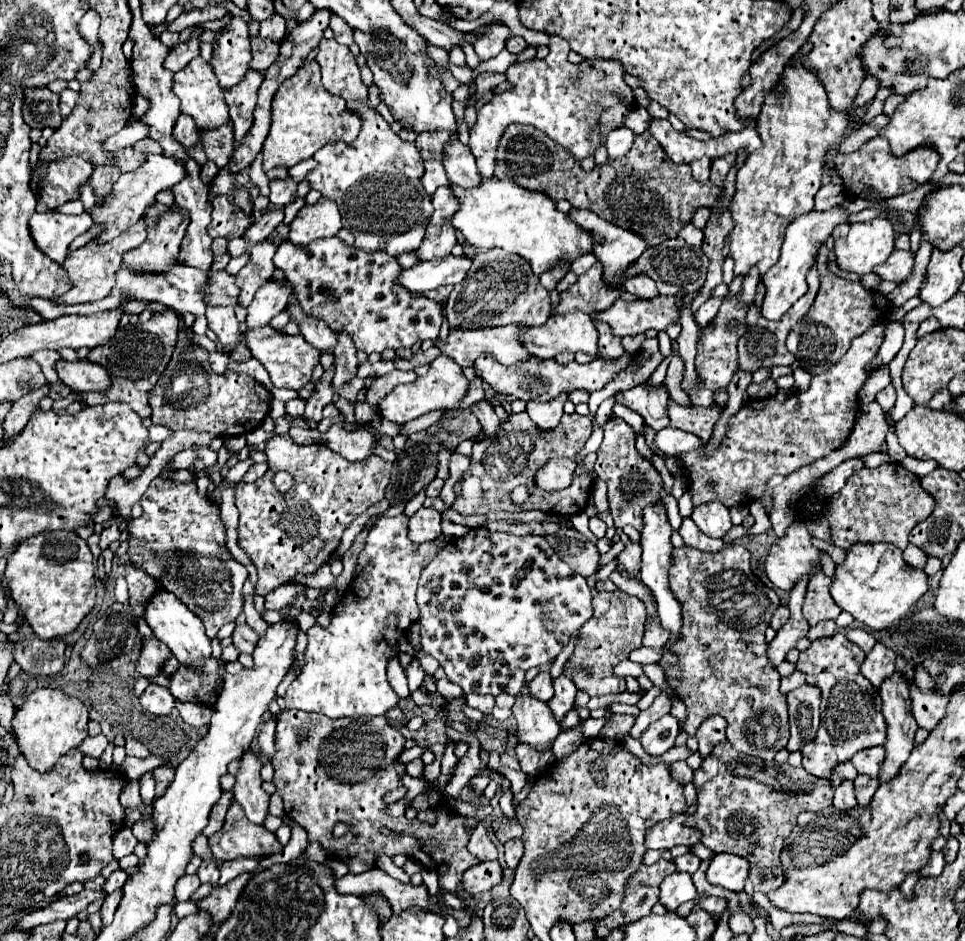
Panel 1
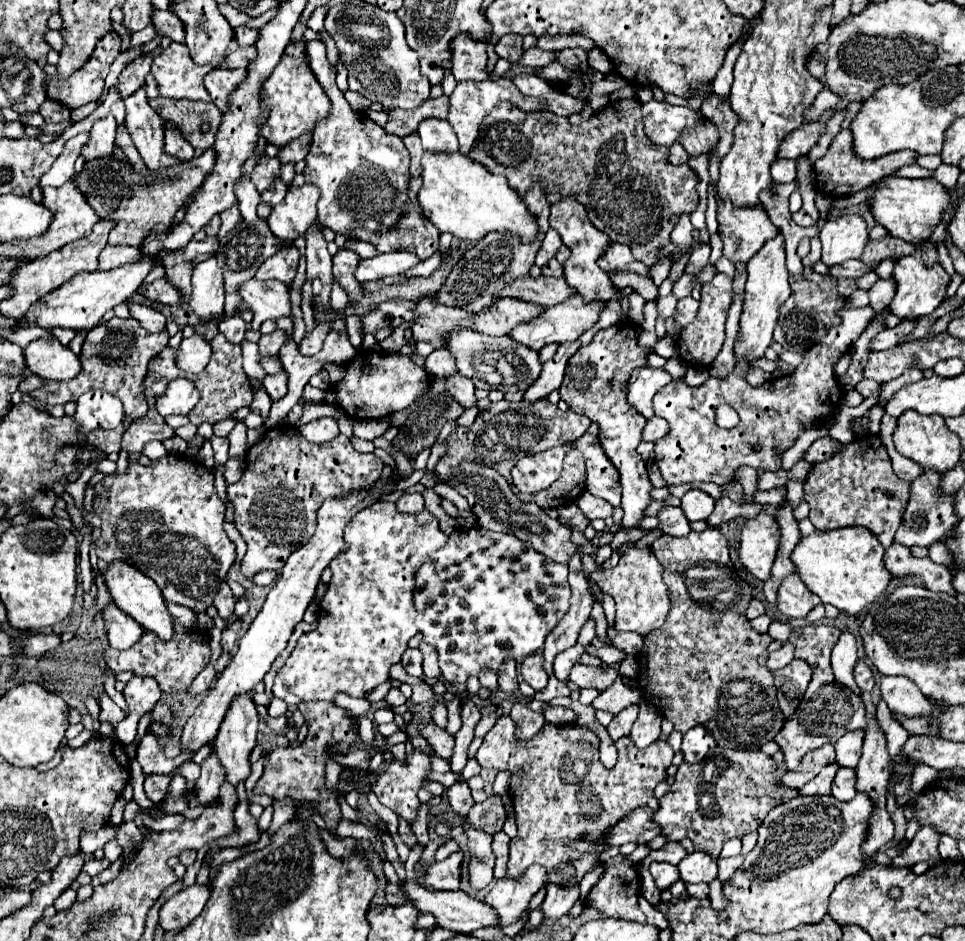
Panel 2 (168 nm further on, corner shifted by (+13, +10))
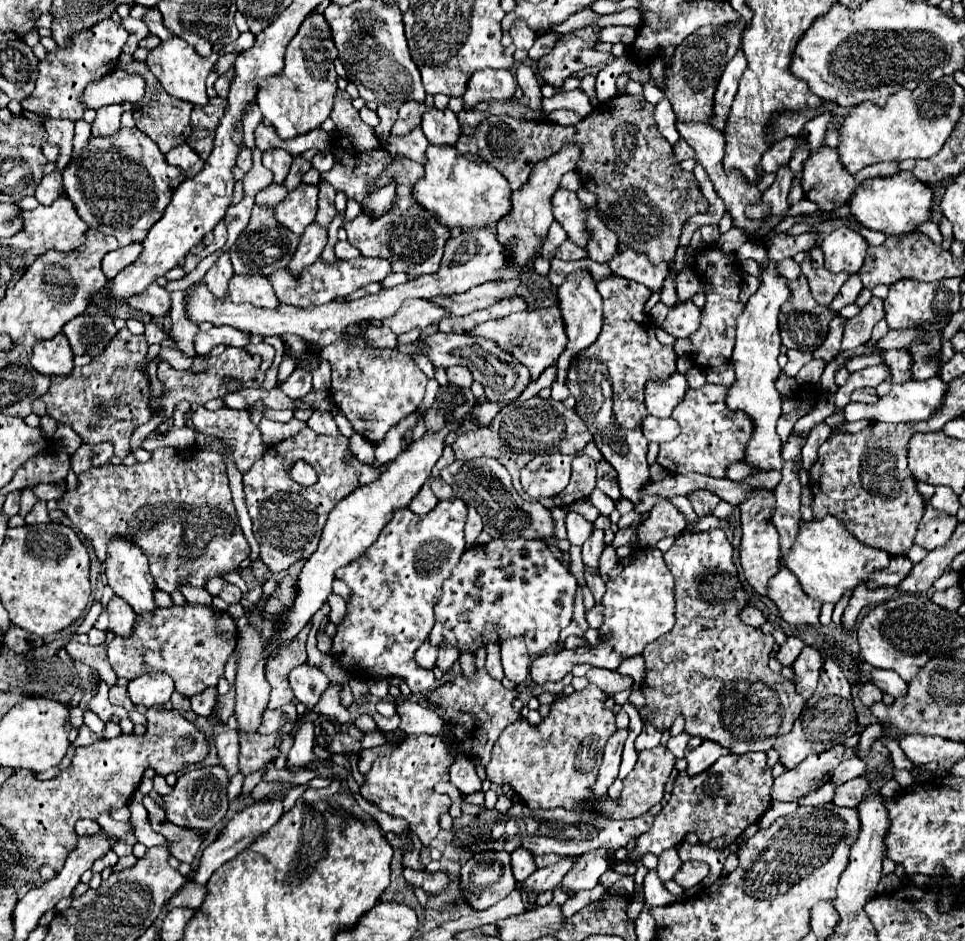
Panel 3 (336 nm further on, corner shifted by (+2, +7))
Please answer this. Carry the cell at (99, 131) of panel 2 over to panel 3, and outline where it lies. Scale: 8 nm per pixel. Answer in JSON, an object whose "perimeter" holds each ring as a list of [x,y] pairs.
{"perimeter":[[[107,105],[97,109],[97,119],[93,121],[93,137],[115,135],[121,129],[121,105]]]}

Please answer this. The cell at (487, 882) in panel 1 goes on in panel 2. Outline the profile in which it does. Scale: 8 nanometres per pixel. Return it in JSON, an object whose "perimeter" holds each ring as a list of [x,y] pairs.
{"perimeter":[[[454,852],[446,860],[430,864],[426,868],[422,884],[434,890],[456,890],[460,886],[460,864],[462,864],[462,852]]]}

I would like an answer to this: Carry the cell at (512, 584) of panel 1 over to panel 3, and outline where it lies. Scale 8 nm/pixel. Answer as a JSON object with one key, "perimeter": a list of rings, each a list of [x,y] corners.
{"perimeter":[[[491,539],[485,545],[475,545],[467,549],[455,571],[449,579],[443,581],[439,603],[435,605],[435,621],[443,625],[443,639],[445,643],[459,649],[459,653],[477,651],[491,643],[491,639],[511,639],[521,637],[527,643],[531,655],[543,655],[549,647],[557,645],[561,629],[565,629],[573,621],[573,603],[577,593],[577,579],[573,573],[563,567],[549,547],[541,541],[527,541],[527,539]]]}

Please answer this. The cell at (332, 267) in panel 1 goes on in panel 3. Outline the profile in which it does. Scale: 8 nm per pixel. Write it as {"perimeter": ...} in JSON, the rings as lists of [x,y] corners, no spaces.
{"perimeter":[[[243,147],[243,151],[239,153],[237,157],[237,167],[243,171],[243,173],[249,173],[251,167],[253,167],[253,155],[251,155],[251,149],[249,147]]]}

